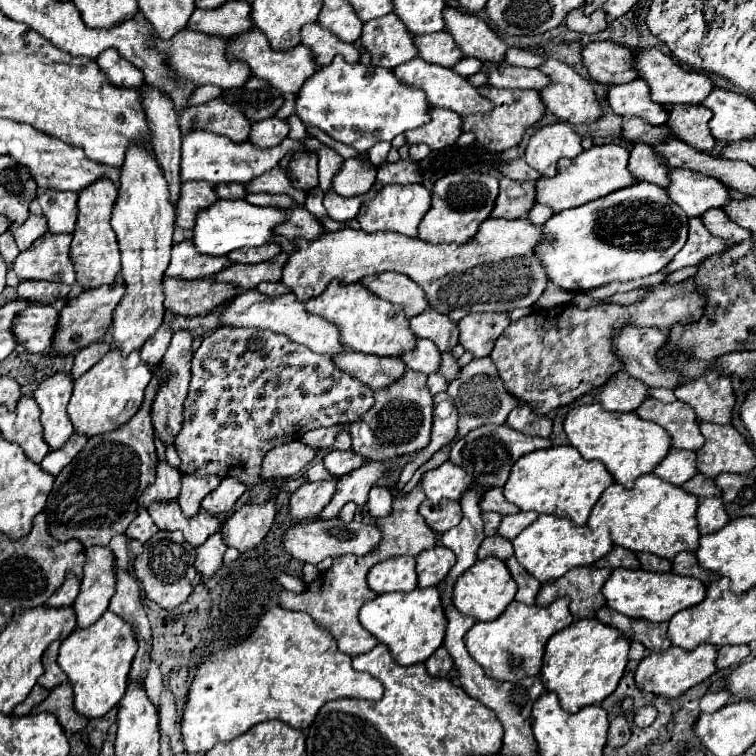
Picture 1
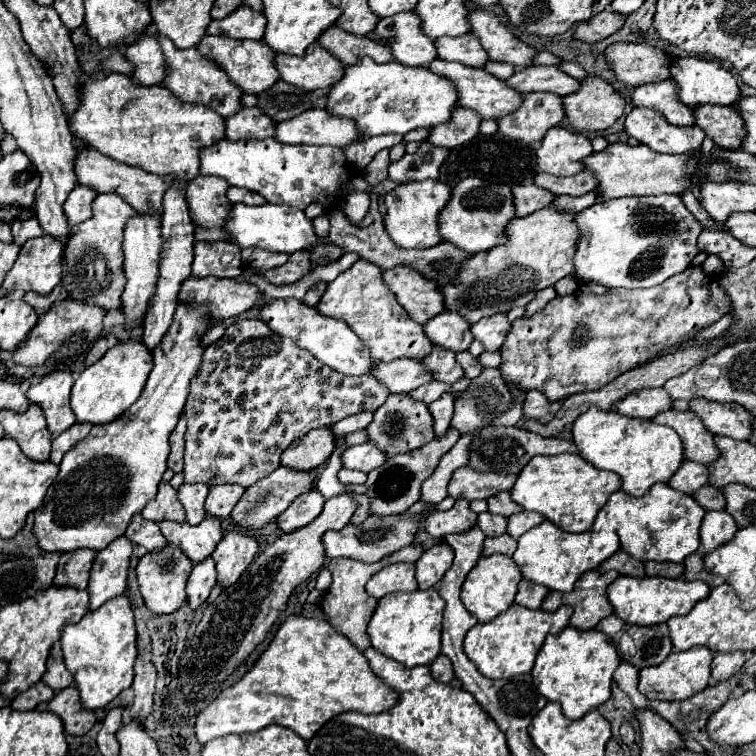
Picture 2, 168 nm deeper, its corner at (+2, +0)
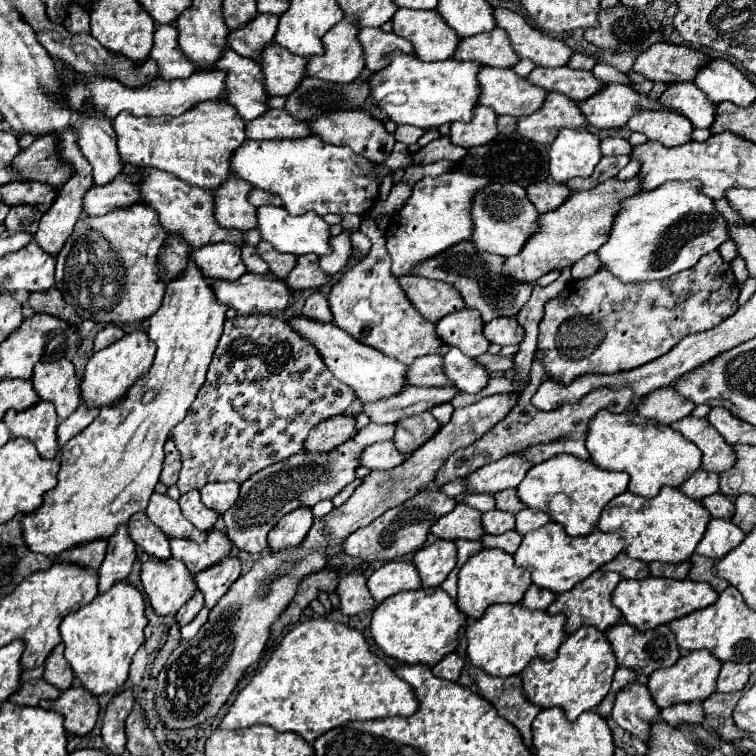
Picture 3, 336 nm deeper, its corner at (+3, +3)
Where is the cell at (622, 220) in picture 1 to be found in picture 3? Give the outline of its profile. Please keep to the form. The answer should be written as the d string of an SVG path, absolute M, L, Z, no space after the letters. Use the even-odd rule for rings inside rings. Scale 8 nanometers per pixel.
M669 181L653 191L625 199L609 241L597 251L601 265L623 283L667 279L691 269L703 255L719 249L729 239L729 225L715 209L713 199L697 191L697 183Z

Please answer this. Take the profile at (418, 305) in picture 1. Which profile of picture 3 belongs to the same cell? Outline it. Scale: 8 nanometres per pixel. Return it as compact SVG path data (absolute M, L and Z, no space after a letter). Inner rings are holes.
M407 275L399 279L399 285L407 293L415 309L431 323L437 323L445 315L465 307L461 293L443 281L431 281L417 275Z

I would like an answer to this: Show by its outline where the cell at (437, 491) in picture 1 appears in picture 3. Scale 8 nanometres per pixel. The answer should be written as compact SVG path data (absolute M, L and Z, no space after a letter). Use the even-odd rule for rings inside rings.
M521 455L503 457L467 475L467 493L491 493L493 495L497 491L517 487L531 467L533 463L529 463Z

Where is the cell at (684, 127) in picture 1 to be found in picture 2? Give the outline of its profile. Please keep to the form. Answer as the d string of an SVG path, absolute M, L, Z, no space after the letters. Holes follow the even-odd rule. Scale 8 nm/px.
M694 106L694 124L700 126L708 138L714 140L716 146L734 150L740 148L740 140L744 134L742 118L732 106Z

